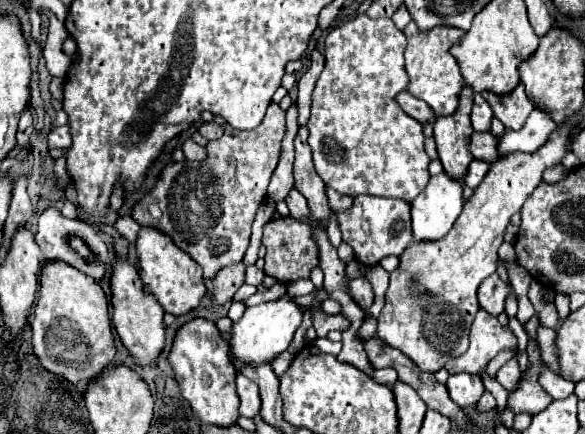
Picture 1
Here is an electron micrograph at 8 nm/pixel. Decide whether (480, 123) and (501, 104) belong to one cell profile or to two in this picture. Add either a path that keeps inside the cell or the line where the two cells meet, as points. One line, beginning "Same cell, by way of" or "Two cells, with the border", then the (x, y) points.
Two cells, with the border (482, 94), (482, 96), (487, 100), (487, 103), (489, 103), (489, 105), (491, 106), (494, 116)

